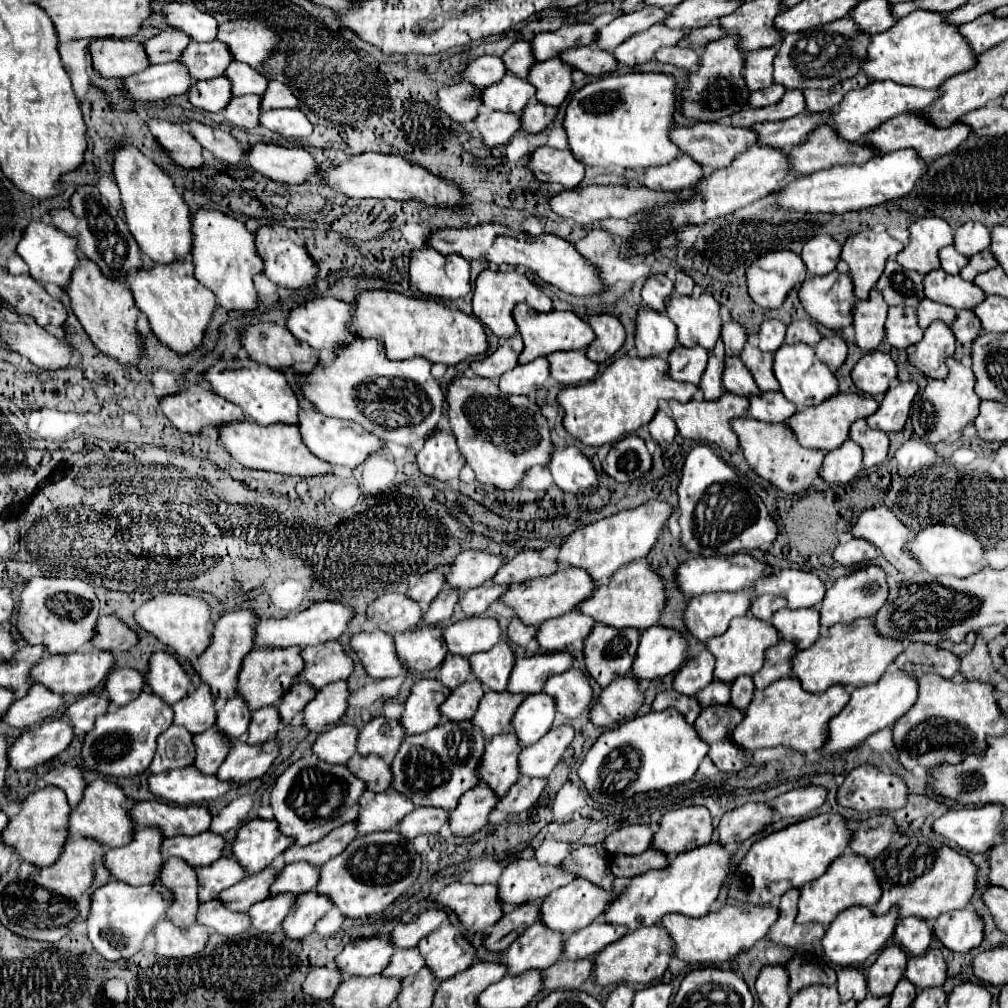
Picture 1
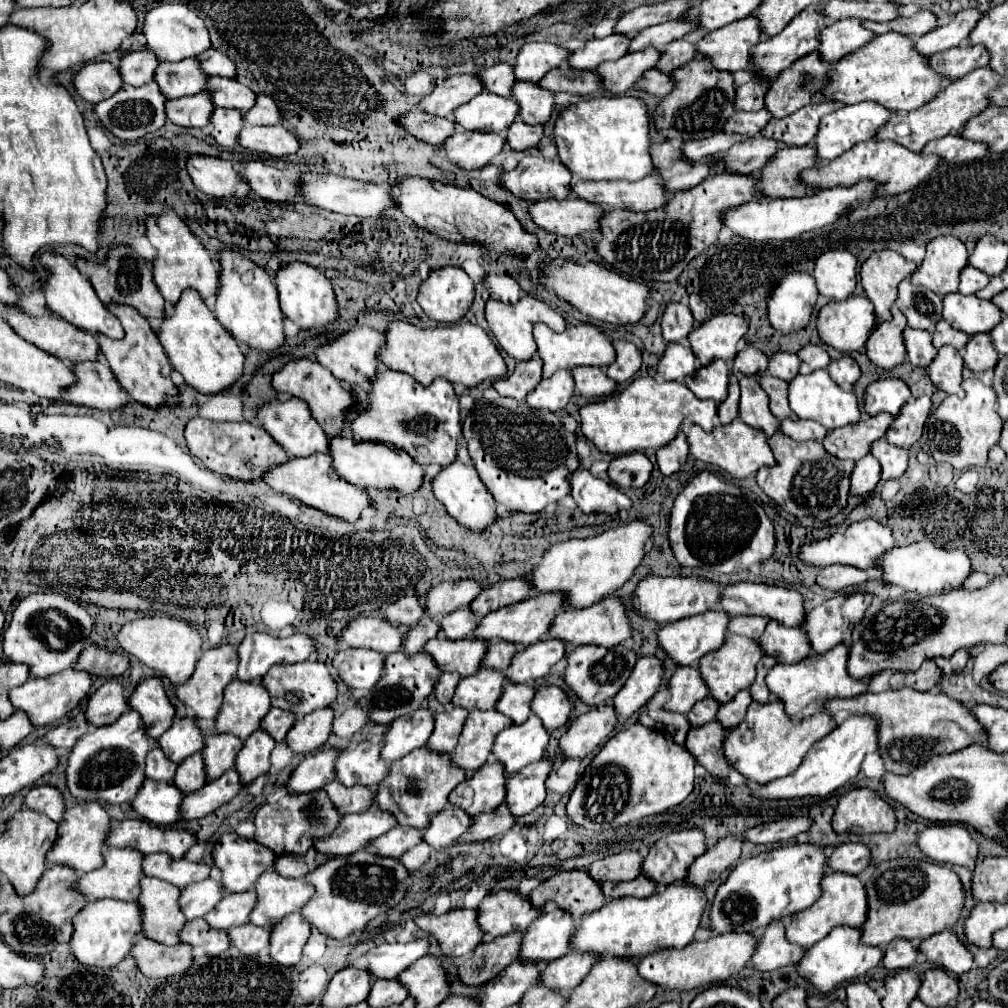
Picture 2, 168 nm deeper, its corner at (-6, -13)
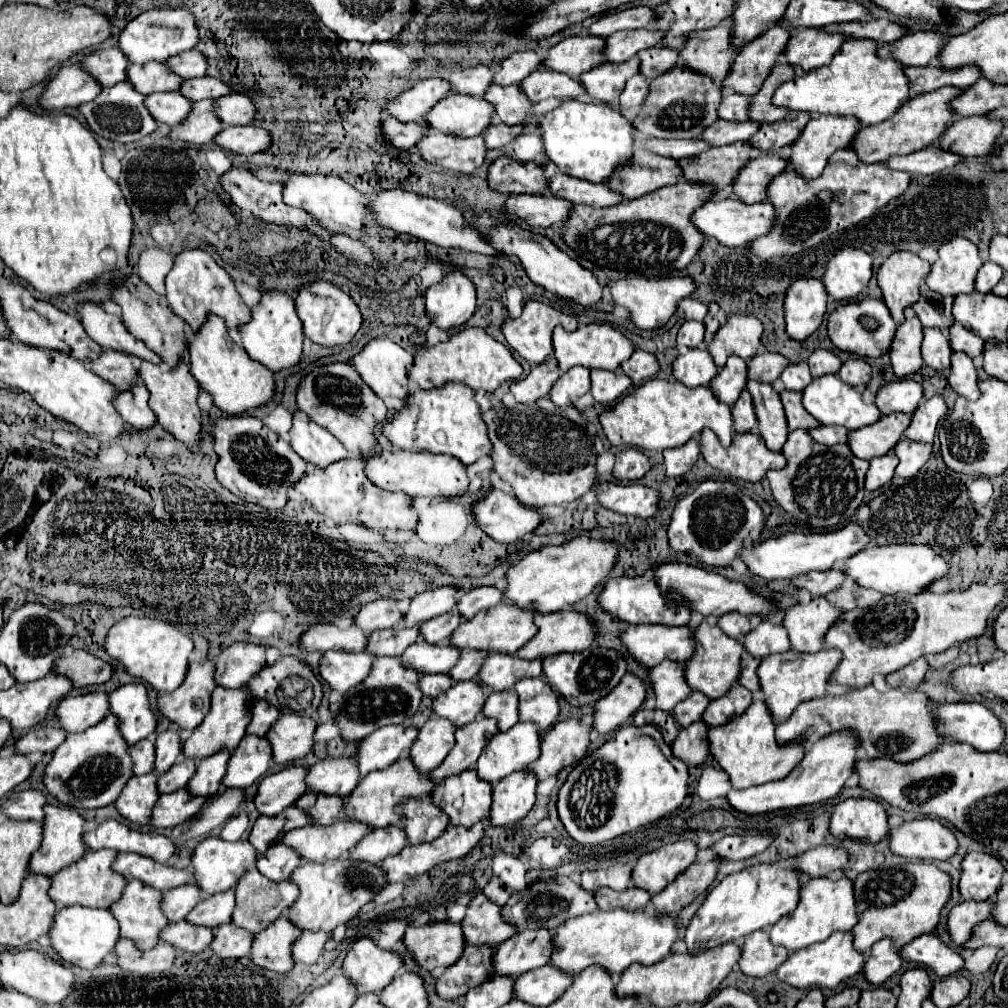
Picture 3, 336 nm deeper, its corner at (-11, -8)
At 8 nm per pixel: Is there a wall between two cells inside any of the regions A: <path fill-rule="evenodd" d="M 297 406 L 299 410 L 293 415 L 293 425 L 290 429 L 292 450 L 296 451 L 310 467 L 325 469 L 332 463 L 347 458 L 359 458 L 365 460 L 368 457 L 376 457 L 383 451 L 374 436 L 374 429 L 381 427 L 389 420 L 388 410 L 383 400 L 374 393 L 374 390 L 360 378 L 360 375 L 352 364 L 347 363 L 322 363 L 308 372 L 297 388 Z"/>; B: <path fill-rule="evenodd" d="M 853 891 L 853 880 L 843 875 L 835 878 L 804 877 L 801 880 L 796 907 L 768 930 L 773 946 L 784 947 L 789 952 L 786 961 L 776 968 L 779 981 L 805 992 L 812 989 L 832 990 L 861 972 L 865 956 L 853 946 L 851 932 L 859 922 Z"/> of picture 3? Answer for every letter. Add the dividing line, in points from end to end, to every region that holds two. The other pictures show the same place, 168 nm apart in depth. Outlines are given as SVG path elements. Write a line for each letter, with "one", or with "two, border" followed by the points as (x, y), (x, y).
A: two, border (299, 410), (302, 410), (316, 423), (323, 426), (346, 449), (351, 457)
B: two, border (850, 931), (834, 931), (822, 941), (789, 953)

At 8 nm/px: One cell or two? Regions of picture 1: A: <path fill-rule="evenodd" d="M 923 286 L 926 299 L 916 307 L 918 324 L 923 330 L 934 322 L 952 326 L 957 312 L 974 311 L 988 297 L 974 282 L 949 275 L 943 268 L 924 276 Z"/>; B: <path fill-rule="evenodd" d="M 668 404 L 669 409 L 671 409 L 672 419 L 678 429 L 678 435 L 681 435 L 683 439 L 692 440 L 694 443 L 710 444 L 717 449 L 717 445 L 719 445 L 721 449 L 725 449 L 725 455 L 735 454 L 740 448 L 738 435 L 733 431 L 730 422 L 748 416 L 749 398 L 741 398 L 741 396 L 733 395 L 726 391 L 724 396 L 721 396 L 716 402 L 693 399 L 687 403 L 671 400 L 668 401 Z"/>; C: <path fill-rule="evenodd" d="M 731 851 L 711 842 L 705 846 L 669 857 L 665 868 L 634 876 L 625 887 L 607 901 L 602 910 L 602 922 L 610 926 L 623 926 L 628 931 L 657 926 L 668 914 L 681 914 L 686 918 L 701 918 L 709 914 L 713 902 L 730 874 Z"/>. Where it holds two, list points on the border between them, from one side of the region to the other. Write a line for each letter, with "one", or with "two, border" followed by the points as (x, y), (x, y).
A: two, border (926, 298), (951, 306), (957, 311)
B: one
C: one

